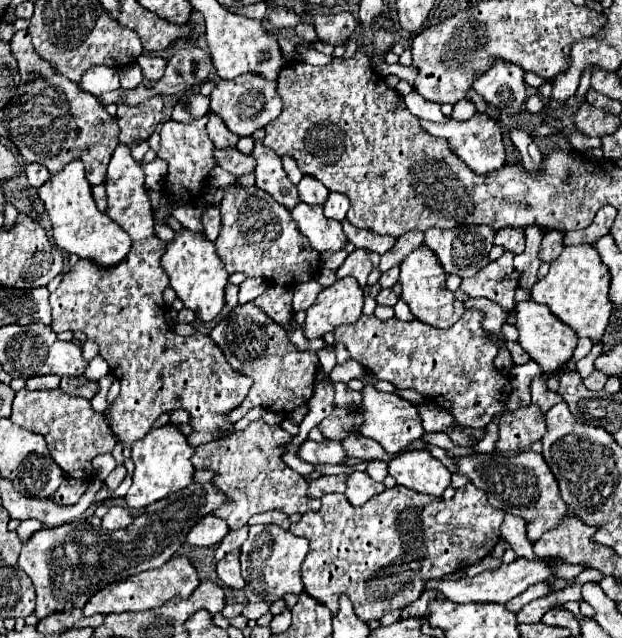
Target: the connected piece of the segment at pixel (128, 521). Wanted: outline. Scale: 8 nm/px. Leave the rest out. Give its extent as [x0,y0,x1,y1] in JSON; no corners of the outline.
[102,505,134,531]

